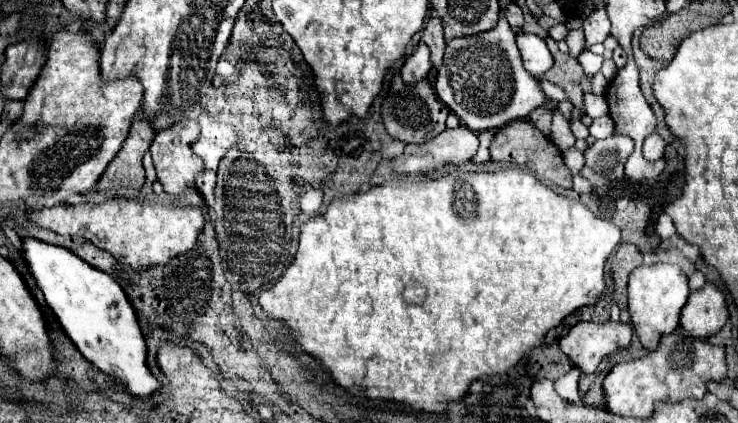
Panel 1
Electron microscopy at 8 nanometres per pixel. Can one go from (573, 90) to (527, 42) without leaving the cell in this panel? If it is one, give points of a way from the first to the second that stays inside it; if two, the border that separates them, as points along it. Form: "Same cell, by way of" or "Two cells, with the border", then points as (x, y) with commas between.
Two cells, with the border (543, 78), (544, 73), (547, 73), (554, 66), (554, 58), (553, 55), (551, 55), (549, 48), (547, 47), (545, 39)

